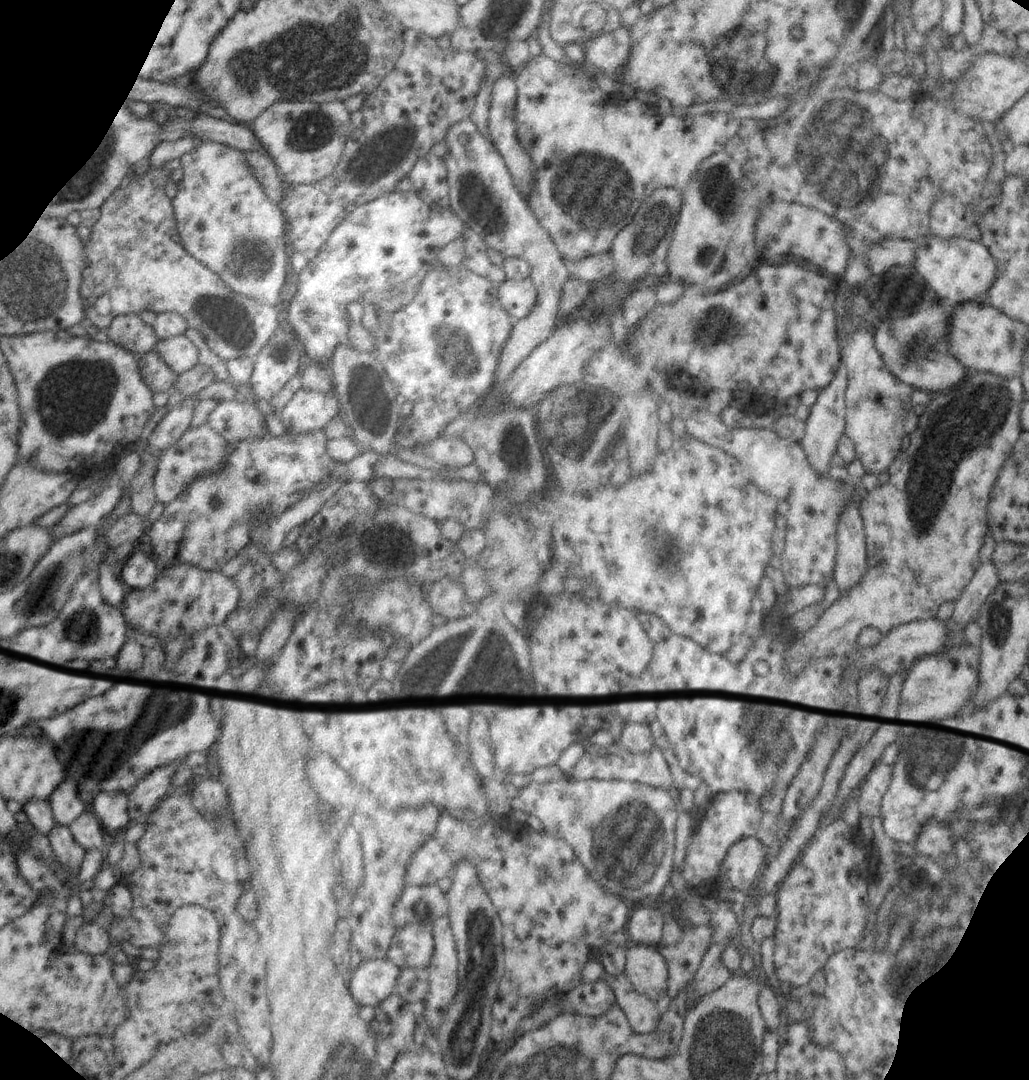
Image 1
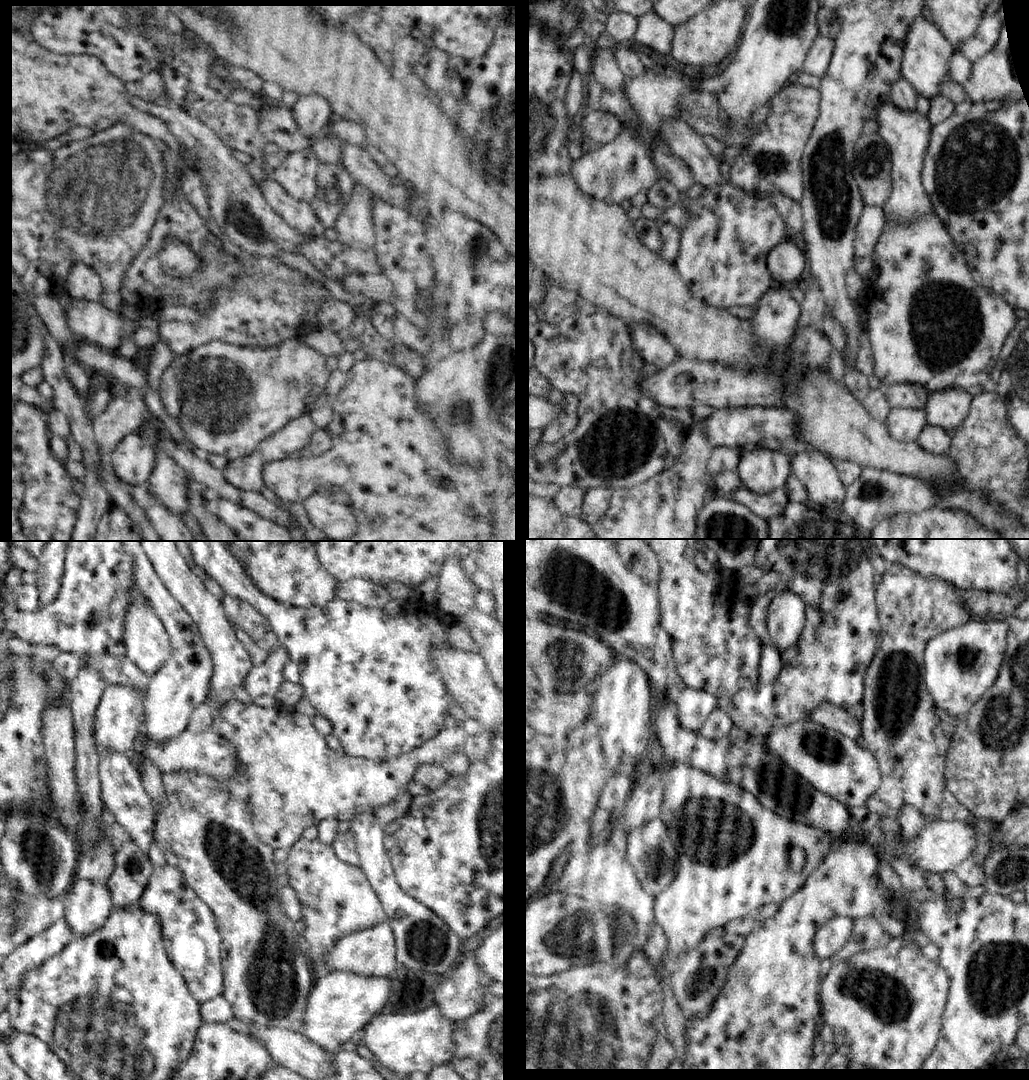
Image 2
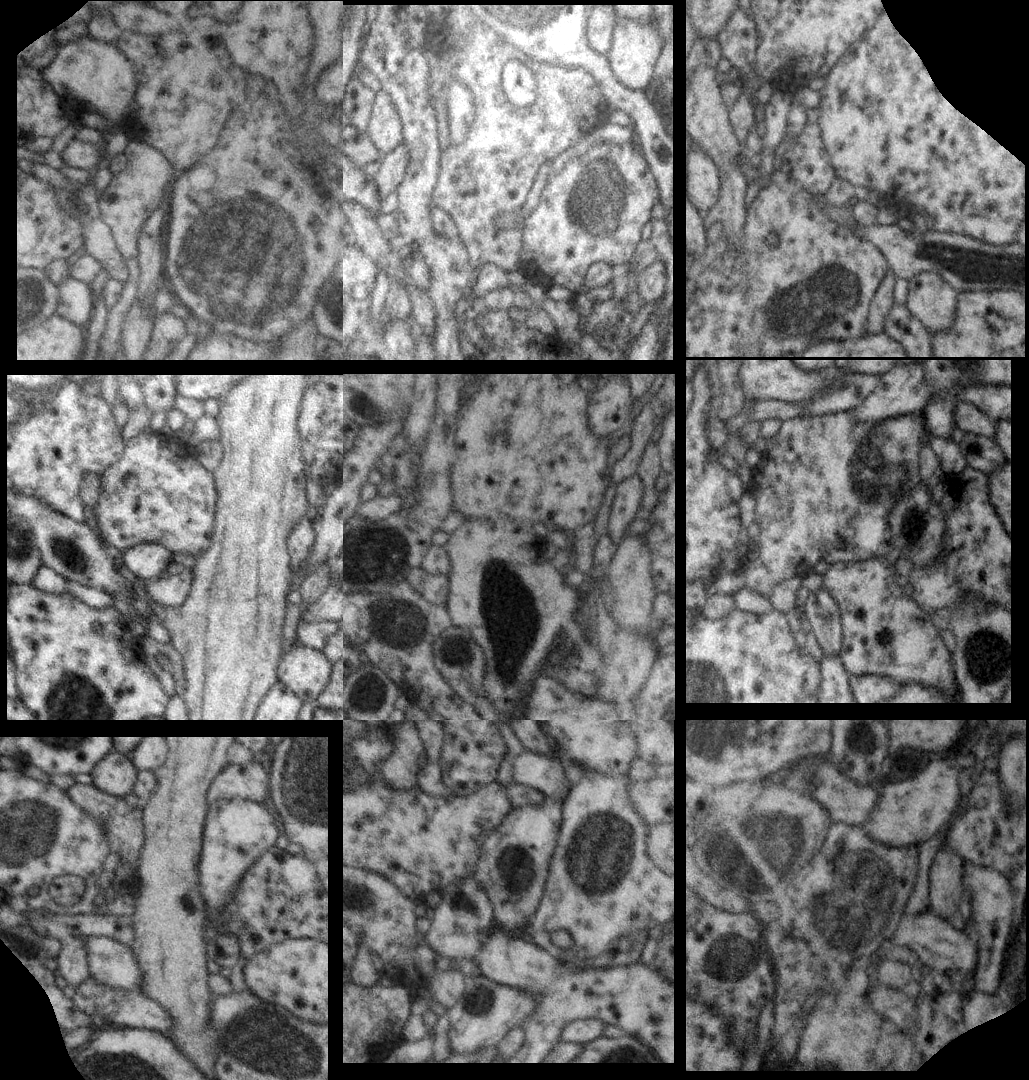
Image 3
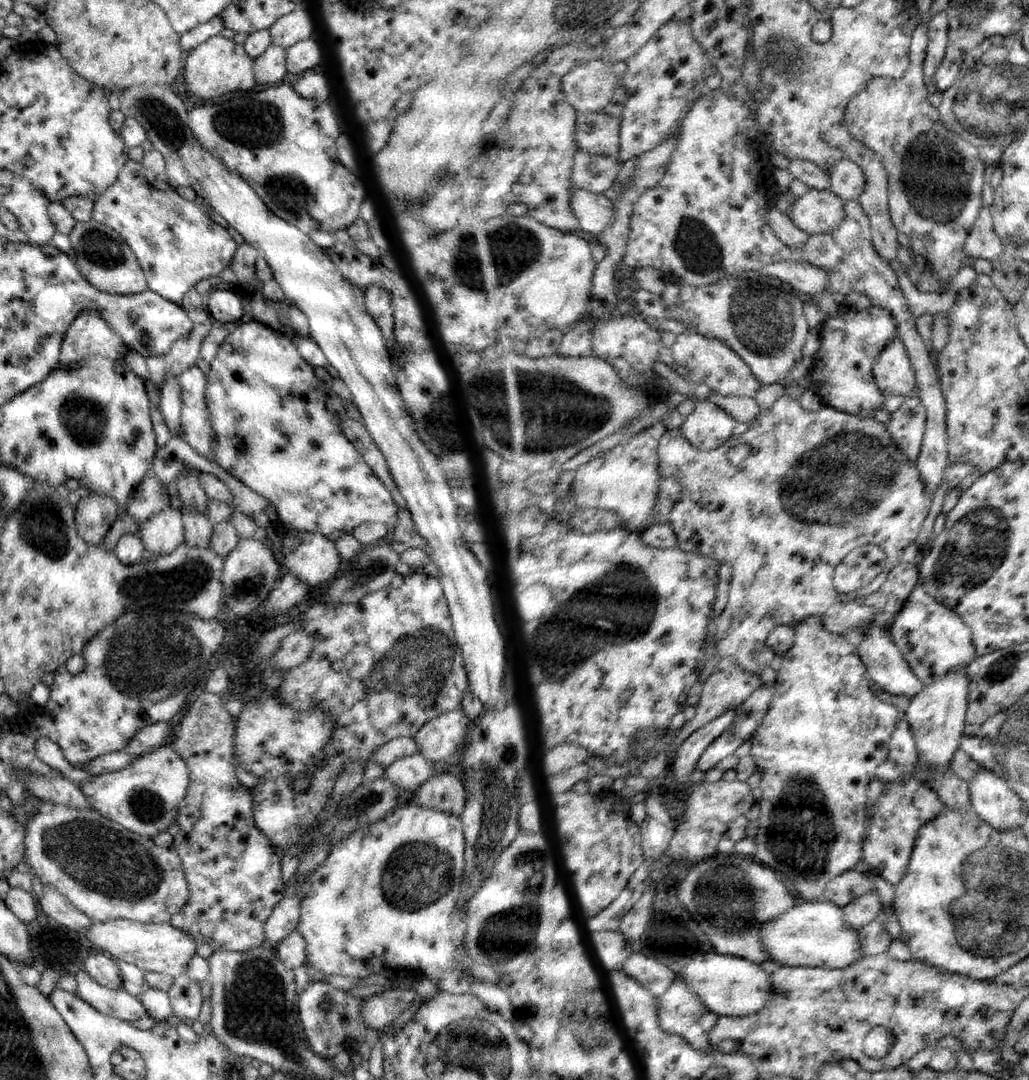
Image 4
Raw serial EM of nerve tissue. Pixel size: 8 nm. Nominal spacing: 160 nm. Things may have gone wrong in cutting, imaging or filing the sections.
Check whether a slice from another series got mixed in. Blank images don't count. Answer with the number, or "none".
none

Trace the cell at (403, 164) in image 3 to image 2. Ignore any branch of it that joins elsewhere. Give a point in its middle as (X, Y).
(298, 214)

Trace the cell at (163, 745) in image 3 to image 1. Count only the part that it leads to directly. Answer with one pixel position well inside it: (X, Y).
(180, 355)

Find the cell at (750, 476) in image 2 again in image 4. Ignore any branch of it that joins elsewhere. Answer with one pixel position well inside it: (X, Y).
(314, 558)

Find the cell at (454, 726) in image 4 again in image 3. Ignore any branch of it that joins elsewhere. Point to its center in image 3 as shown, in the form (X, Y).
(544, 774)

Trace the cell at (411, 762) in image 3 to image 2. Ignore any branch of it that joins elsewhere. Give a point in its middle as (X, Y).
(786, 618)

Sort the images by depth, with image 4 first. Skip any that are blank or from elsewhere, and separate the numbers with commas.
4, 1, 2, 3

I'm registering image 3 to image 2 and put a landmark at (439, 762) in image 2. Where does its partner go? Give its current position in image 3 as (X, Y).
(701, 624)

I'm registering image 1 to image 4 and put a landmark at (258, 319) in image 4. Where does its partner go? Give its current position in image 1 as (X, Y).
(171, 581)

